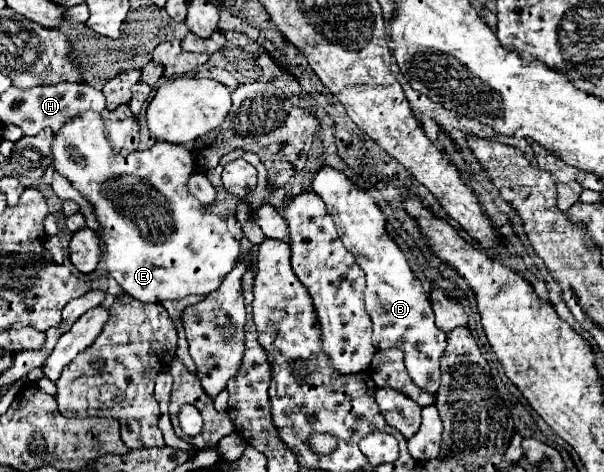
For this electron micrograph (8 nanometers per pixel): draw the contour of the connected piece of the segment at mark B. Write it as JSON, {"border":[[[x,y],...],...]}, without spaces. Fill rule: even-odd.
{"border":[[[322,165],[312,181],[312,189],[326,203],[332,215],[338,235],[344,247],[356,257],[356,263],[366,273],[366,313],[374,323],[372,343],[376,349],[402,349],[404,363],[412,381],[436,393],[440,387],[440,357],[446,343],[446,333],[434,323],[430,299],[422,287],[422,281],[412,273],[404,253],[398,249],[394,239],[388,237],[384,227],[384,215],[376,205],[368,189],[358,187],[342,171]]]}

